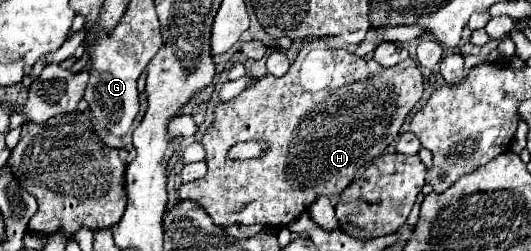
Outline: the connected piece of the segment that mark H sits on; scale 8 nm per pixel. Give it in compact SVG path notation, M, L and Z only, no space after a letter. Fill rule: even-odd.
M305 47L299 51L295 63L291 63L289 71L283 75L283 77L273 77L273 75L265 75L261 79L255 79L239 97L227 101L227 103L221 103L215 111L215 123L211 125L211 129L203 135L203 147L207 151L207 165L209 165L209 171L203 179L197 179L197 181L191 181L187 185L181 185L179 187L179 197L181 199L189 199L189 201L195 201L199 203L207 215L213 219L213 223L217 223L219 227L231 227L231 225L265 225L265 227L285 227L289 225L293 219L297 219L303 211L309 209L309 205L319 197L319 195L339 195L355 177L355 173L365 165L369 163L371 159L379 157L399 135L399 129L405 121L405 117L409 115L409 111L415 107L415 103L421 99L423 95L423 75L419 71L419 65L413 61L413 59L405 59L401 63L397 63L395 67L383 67L381 63L377 61L365 61L363 57L357 57L357 55L351 55L349 51L345 49L325 49L325 47ZM253 139L261 139L261 141L267 141L271 145L271 149L267 151L265 157L259 157L259 159L249 159L249 161L231 161L227 157L229 149L235 145L235 143L241 143L241 141L253 141Z

